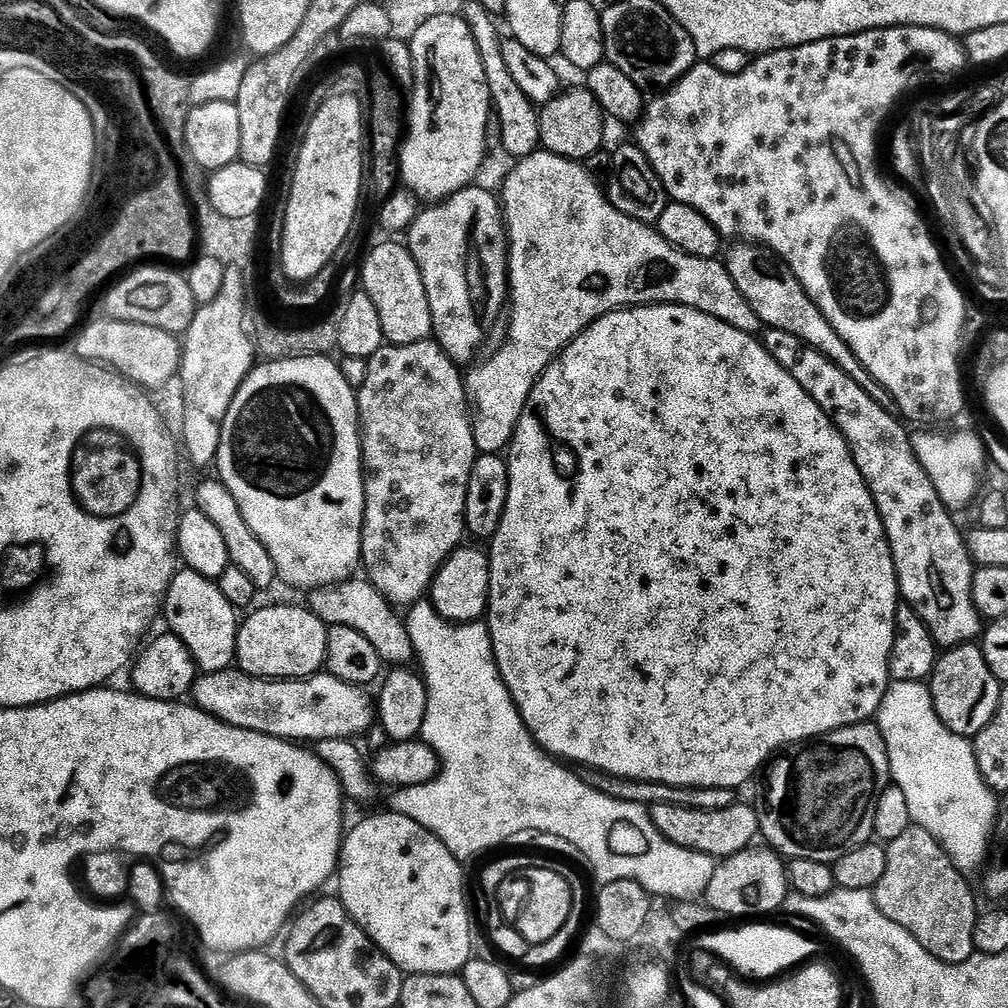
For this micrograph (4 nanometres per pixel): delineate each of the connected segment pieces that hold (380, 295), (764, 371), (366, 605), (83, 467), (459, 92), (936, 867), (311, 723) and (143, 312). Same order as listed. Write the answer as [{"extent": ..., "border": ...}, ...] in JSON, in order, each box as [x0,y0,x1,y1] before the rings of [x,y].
[{"extent":[359,243,432,344],"border":[[[403,243],[380,244],[364,260],[359,269],[362,291],[378,306],[378,318],[382,318],[382,330],[388,344],[413,344],[432,336],[430,298],[426,298],[426,286],[418,270],[418,262]]]},{"extent":[486,304,902,790],"border":[[[649,304],[606,314],[582,334],[578,334],[574,342],[567,344],[563,352],[552,361],[552,365],[540,375],[540,381],[534,386],[522,410],[522,418],[518,422],[516,433],[512,436],[511,445],[506,452],[506,463],[508,479],[504,512],[491,533],[491,536],[493,535],[492,552],[487,553],[488,617],[486,617],[486,623],[494,646],[500,677],[511,690],[512,701],[516,703],[516,709],[520,711],[520,717],[524,719],[528,733],[536,739],[537,744],[549,756],[559,758],[572,766],[585,764],[585,769],[604,772],[607,776],[617,776],[623,780],[654,782],[675,788],[734,788],[740,790],[764,763],[767,765],[781,750],[803,745],[818,736],[825,736],[834,730],[842,730],[846,726],[867,724],[879,712],[882,698],[890,683],[888,663],[890,654],[894,650],[896,611],[900,609],[902,603],[900,583],[892,551],[888,545],[888,535],[884,529],[878,506],[854,462],[852,451],[848,449],[848,443],[844,441],[842,433],[832,423],[831,416],[822,410],[822,406],[818,406],[818,402],[814,402],[814,398],[810,398],[810,394],[806,394],[806,390],[802,390],[802,386],[798,386],[794,377],[768,353],[768,349],[753,333],[734,330],[734,326],[702,310],[687,308],[681,304]]]},{"extent":[307,578,413,666],"border":[[[366,578],[344,580],[340,584],[327,584],[324,588],[314,588],[307,593],[307,607],[331,626],[350,626],[350,630],[358,630],[358,634],[374,645],[378,650],[381,661],[388,666],[404,666],[413,659],[412,643],[408,637],[407,627],[402,623],[395,607],[389,604],[388,599]]]},{"extent":[76,424,140,514],"border":[[[94,424],[88,426],[86,430],[82,430],[78,434],[78,462],[76,462],[76,490],[84,502],[84,506],[88,510],[92,510],[94,514],[118,514],[120,510],[124,510],[132,500],[134,494],[138,492],[140,496],[140,486],[138,486],[138,466],[134,462],[134,458],[130,458],[124,450],[118,438],[132,438],[128,432],[124,432],[118,426],[108,426],[108,424]]]},{"extent":[398,15,494,202],"border":[[[463,15],[432,17],[424,24],[419,24],[417,32],[410,39],[410,47],[412,49],[413,70],[416,72],[416,80],[415,87],[410,92],[410,107],[406,112],[406,135],[400,146],[398,176],[402,181],[403,187],[415,192],[421,201],[443,202],[456,192],[461,192],[464,188],[469,187],[475,181],[472,179],[479,174],[480,167],[484,164],[484,158],[486,159],[487,153],[487,120],[494,115],[492,99],[490,98],[490,86],[486,82],[486,70],[482,68],[482,54],[478,54],[478,46],[474,42],[474,34],[470,34],[470,26],[464,21]]]},{"extent":[873,825,976,964],"border":[[[912,825],[887,845],[886,873],[873,891],[886,918],[897,922],[930,955],[944,964],[961,964],[975,955],[976,900],[964,875],[929,831]]]},{"extent":[192,668,376,742],"border":[[[239,668],[226,671],[201,673],[192,691],[193,703],[220,720],[242,729],[254,730],[267,736],[296,742],[317,742],[322,739],[351,739],[374,724],[376,708],[374,700],[359,685],[342,682],[327,672],[316,673],[304,680],[264,680],[246,675]]]},{"extent":[103,266,198,337],"border":[[[140,266],[129,271],[103,293],[103,296],[105,295],[103,311],[113,320],[157,327],[158,330],[168,331],[174,337],[184,334],[194,321],[198,305],[190,291],[187,275],[183,271],[175,272],[172,268],[175,267]]]}]

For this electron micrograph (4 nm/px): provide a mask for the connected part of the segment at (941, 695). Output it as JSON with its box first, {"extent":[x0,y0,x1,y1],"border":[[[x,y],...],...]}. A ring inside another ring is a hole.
{"extent":[930,643,1001,738],"border":[[[975,643],[947,649],[936,661],[930,687],[938,718],[959,736],[975,738],[993,720],[1000,705],[1001,681],[996,680],[990,666],[986,666],[983,647]]]}

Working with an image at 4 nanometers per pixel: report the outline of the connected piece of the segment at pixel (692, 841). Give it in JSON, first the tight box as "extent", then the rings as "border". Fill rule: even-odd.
{"extent":[650,802,761,858],"border":[[[738,802],[726,810],[686,810],[682,806],[651,805],[650,815],[654,826],[670,842],[691,852],[701,852],[707,856],[727,858],[753,847],[752,839],[761,835],[761,813],[756,813],[750,805]]]}

